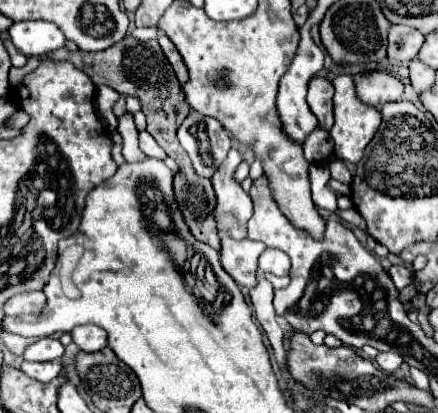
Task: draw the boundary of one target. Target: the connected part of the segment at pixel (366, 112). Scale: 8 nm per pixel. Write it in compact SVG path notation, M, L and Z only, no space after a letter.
M340 74L332 80L334 84L334 96L333 96L333 113L334 124L330 130L330 136L332 136L332 142L334 142L334 152L338 158L342 160L348 160L348 162L358 162L364 154L364 148L368 146L368 142L372 140L374 132L378 130L380 126L380 110L374 108L374 106L368 106L364 102L358 100L356 92L354 92L354 80L350 74Z

